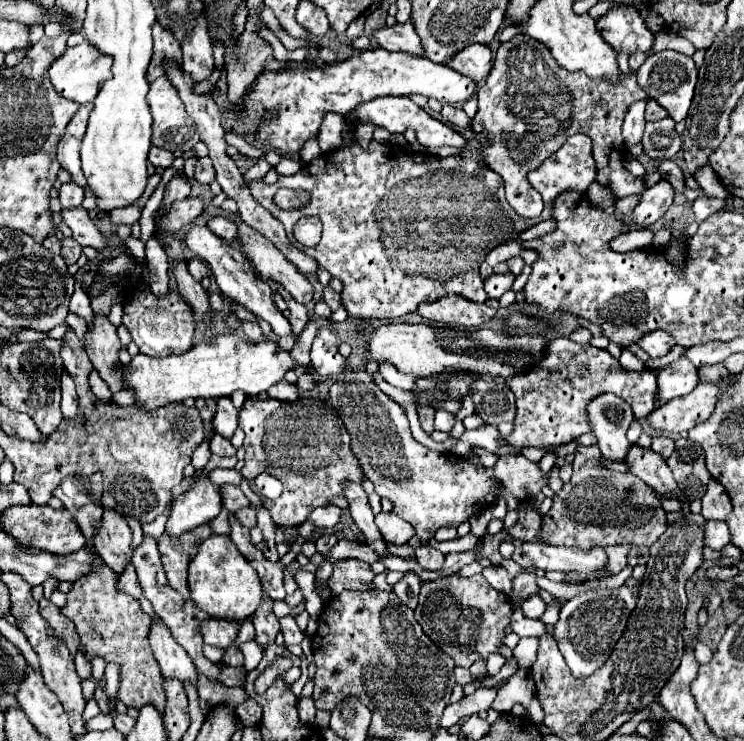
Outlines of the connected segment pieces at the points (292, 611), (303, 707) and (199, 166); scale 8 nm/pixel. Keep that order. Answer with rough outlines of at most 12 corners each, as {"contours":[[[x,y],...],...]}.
{"contours":[[[284,600],[275,601],[273,612],[278,617],[296,617],[305,610],[305,601],[290,607]],[[303,698],[297,706],[300,722],[314,725],[317,712],[312,698]],[[200,157],[194,165],[198,183],[214,181],[214,167],[208,157]]]}

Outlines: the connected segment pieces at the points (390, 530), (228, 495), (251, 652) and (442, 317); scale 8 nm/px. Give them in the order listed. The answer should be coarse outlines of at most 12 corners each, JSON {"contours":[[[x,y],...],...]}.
{"contours":[[[396,513],[376,515],[384,541],[404,545],[412,525]],[[222,485],[222,503],[228,511],[250,507],[234,485]],[[252,640],[239,645],[247,672],[255,669],[263,650]],[[448,294],[416,313],[445,326],[478,329],[496,309]]]}

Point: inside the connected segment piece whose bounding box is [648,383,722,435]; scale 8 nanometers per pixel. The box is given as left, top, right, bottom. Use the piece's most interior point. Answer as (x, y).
(681, 414)

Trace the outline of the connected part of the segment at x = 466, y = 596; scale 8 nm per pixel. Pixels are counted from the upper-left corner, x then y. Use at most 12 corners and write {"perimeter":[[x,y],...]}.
{"perimeter":[[482,575],[422,583],[414,617],[460,667],[502,645],[512,603]]}

